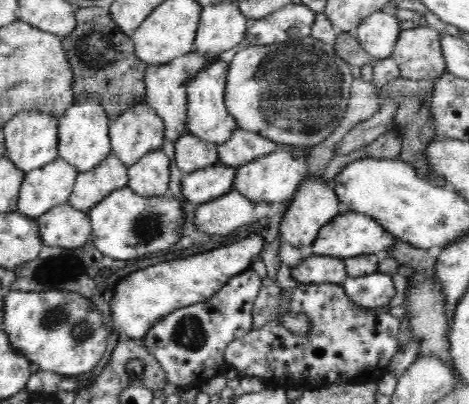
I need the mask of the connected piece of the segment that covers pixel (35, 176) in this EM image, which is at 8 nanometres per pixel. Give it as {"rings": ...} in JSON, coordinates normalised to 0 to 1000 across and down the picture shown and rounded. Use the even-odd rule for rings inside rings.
{"rings":[[[128,391],[66,421],[49,446],[34,525],[77,542],[109,515],[145,502],[168,431]]]}

